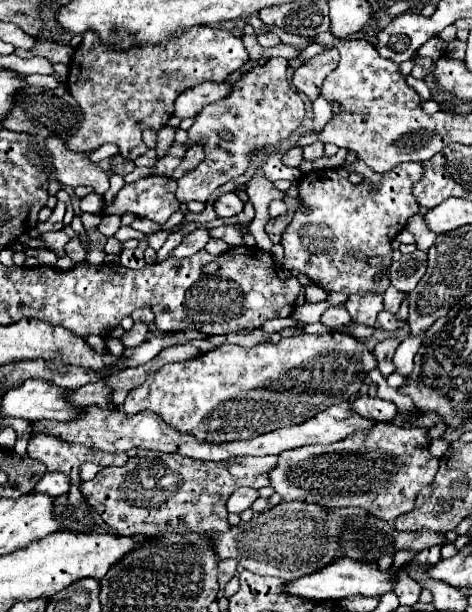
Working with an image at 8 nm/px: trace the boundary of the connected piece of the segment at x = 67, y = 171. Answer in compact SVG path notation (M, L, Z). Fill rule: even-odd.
M61 138L45 140L45 148L51 154L55 176L63 186L93 186L101 196L109 190L109 174L103 172L99 164L91 162L89 154L69 150Z

